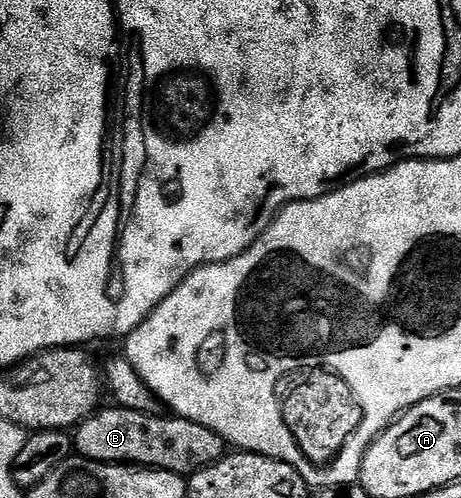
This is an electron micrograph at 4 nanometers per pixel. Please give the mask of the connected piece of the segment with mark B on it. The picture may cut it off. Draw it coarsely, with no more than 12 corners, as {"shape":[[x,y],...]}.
{"shape":[[109,405],[75,451],[186,477],[226,454],[195,421]]}

